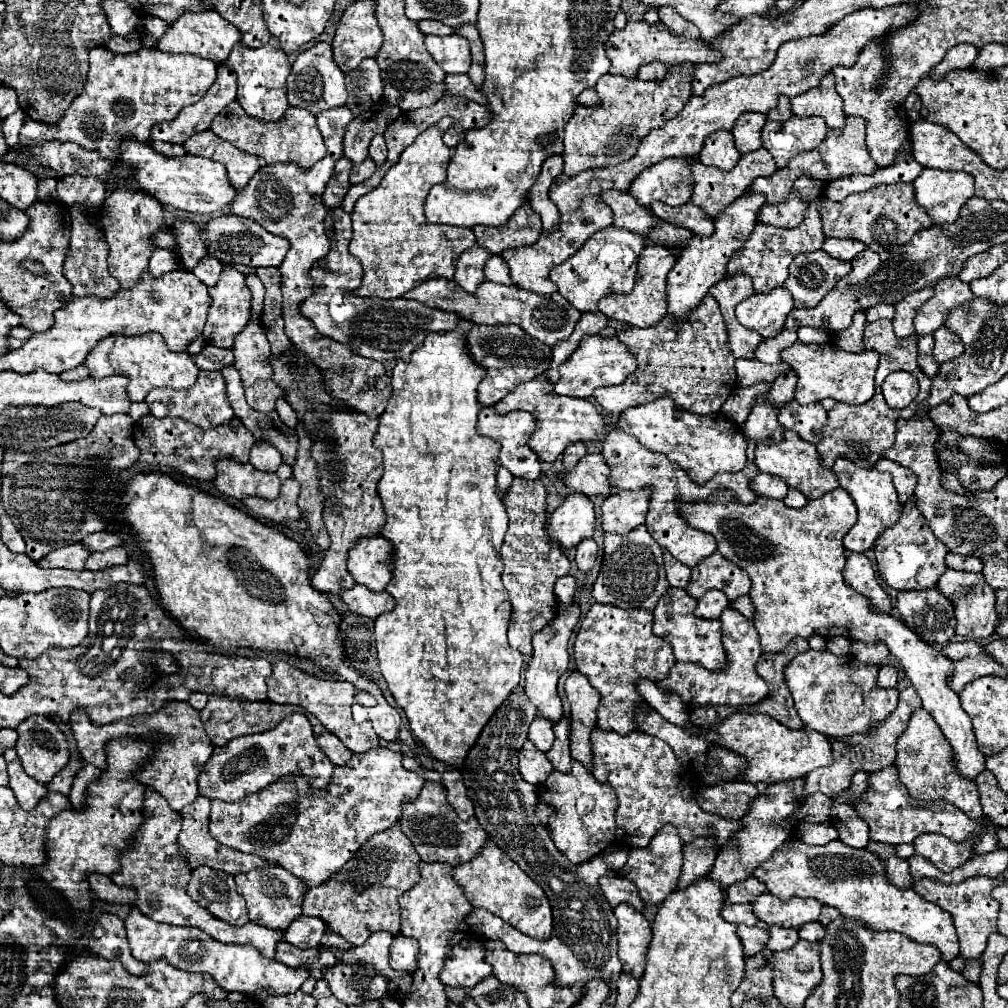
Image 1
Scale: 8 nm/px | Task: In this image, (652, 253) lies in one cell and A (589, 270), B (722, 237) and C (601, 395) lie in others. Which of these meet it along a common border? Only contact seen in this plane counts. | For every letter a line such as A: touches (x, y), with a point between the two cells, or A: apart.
A: touches (634, 282)
B: touches (666, 286)
C: touches (648, 326)

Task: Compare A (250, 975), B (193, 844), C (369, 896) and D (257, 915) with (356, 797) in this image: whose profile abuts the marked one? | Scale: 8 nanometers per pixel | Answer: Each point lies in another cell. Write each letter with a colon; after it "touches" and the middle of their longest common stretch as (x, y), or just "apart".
A: apart
B: touches (229, 846)
C: touches (353, 855)
D: touches (290, 873)

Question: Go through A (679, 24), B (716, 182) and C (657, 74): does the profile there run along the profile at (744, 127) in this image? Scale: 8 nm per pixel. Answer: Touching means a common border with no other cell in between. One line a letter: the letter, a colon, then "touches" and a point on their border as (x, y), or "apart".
A: apart
B: touches (752, 150)
C: apart

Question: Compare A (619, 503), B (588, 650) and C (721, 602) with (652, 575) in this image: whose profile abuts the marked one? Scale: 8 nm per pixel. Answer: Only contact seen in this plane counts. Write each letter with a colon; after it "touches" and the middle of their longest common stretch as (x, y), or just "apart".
A: touches (626, 532)
B: touches (624, 608)
C: apart

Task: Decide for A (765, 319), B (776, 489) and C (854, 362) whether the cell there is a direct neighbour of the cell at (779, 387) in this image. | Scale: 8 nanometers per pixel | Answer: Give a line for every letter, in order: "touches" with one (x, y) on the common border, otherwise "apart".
A: apart
B: apart
C: touches (796, 372)

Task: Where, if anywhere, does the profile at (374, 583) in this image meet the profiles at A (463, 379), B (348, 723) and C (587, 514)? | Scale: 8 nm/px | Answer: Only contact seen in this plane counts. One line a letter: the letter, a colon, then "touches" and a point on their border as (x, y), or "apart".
A: touches (393, 558)
B: apart
C: apart

